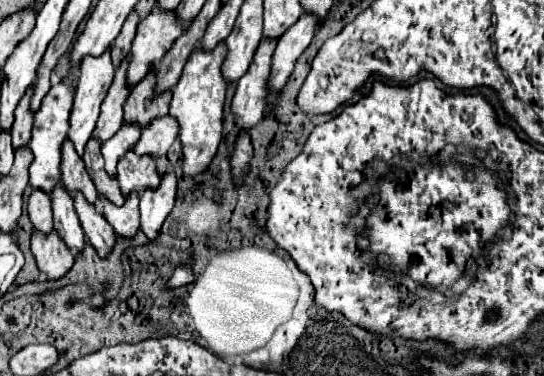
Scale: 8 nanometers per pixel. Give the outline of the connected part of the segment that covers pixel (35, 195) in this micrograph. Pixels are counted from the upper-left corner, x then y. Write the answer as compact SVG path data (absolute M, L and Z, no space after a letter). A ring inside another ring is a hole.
M32 192L28 198L28 214L32 226L42 232L50 234L52 230L52 206L50 206L50 196L46 192Z

